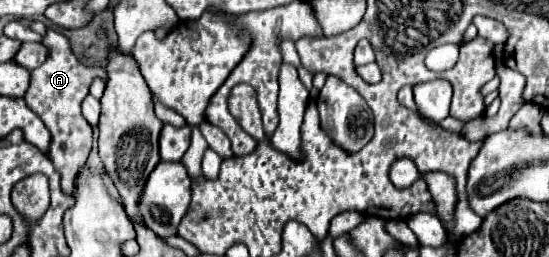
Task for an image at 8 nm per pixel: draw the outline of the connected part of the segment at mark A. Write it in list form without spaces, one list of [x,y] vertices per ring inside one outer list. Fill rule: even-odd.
[[[48,28],[42,44],[48,48],[48,58],[38,70],[32,72],[32,82],[30,82],[30,88],[24,100],[30,106],[30,110],[34,110],[44,120],[46,128],[50,130],[52,142],[50,142],[48,158],[52,160],[60,176],[64,178],[64,186],[62,186],[64,192],[72,192],[76,174],[86,162],[90,148],[92,148],[92,126],[80,114],[80,102],[88,96],[92,78],[100,76],[102,80],[106,80],[106,72],[102,66],[88,68],[80,64],[70,50],[68,38],[52,28]]]

